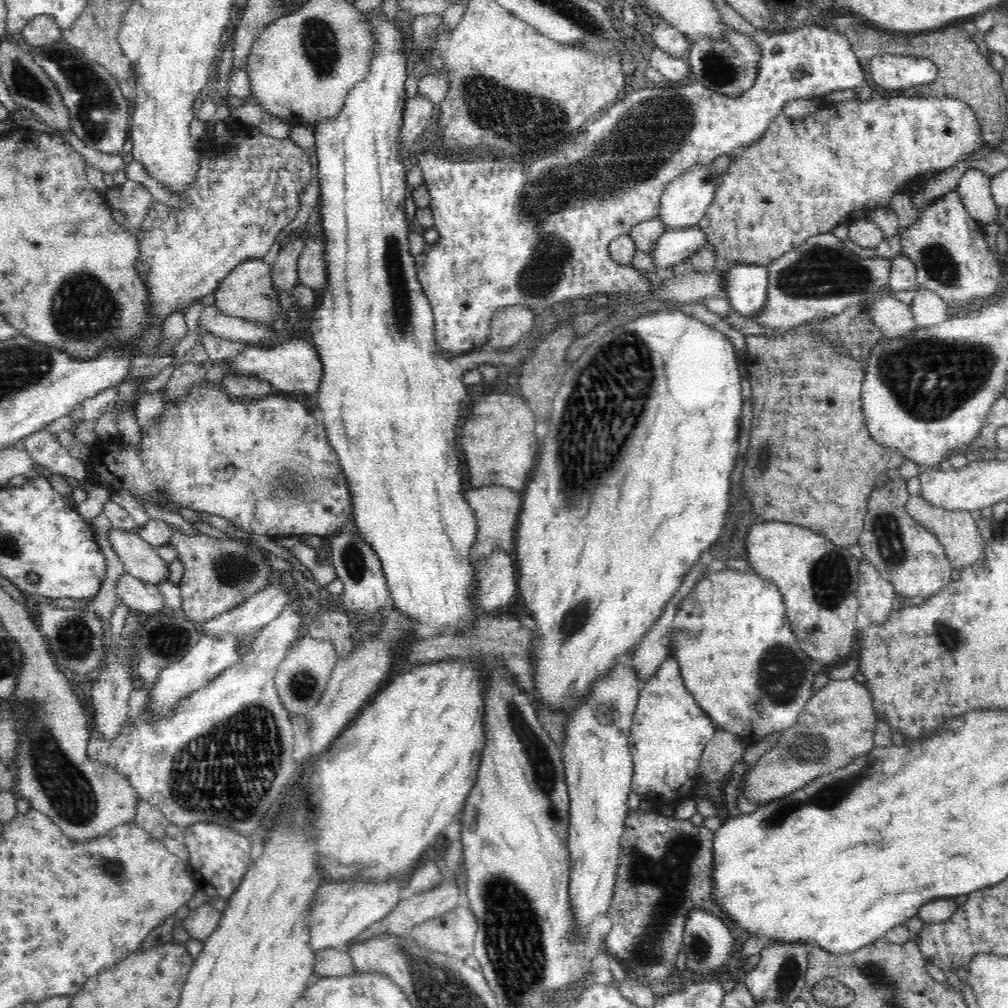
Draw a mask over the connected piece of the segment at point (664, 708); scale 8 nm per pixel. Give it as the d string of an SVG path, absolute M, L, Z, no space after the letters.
M671 654L641 688L629 738L635 767L631 790L646 798L669 803L678 800L679 796L692 795L694 788L702 782L700 760L704 747L717 729L708 713L699 708L693 695L688 692L680 673L680 665Z

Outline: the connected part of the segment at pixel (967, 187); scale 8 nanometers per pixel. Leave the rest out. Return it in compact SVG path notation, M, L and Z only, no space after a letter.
M970 168L958 180L958 186L955 188L968 217L982 228L1000 222L999 208L991 192L991 180L986 173Z

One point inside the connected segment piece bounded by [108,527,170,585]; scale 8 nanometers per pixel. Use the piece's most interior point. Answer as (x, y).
(141, 560)

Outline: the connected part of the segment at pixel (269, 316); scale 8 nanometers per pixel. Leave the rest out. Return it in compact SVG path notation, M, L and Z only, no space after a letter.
M254 258L236 266L236 269L220 282L215 297L215 305L222 314L255 322L261 328L274 327L282 314L281 294L273 284L270 265L263 259Z

